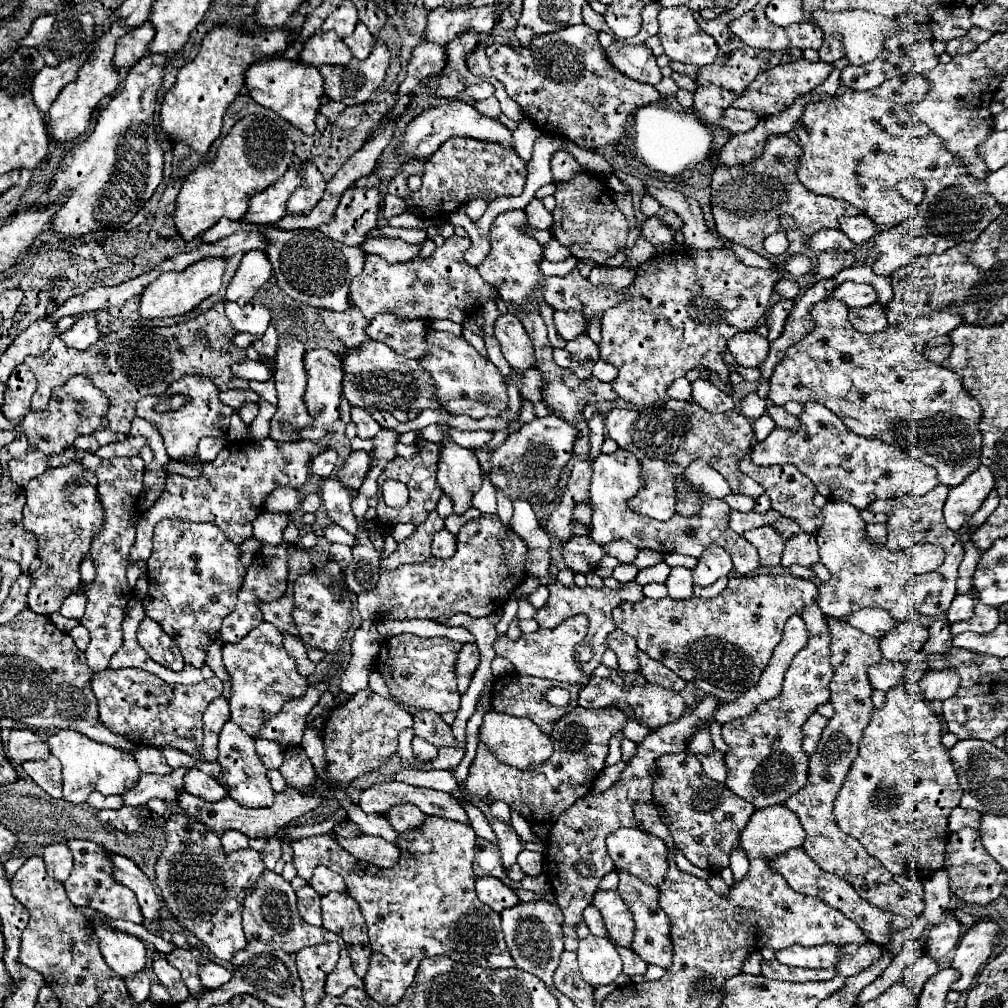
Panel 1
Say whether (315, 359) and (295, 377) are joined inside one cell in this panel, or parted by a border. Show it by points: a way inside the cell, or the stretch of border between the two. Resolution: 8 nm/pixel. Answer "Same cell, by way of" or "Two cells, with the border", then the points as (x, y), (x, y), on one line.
Two cells, with the border (300, 432), (301, 429), (304, 429), (304, 426), (307, 426), (313, 420), (308, 414), (308, 409), (303, 399), (307, 382), (303, 359), (307, 352)

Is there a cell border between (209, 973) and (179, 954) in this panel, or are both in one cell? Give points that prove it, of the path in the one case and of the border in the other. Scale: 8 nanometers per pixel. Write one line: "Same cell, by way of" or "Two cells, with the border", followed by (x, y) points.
Two cells, with the border (200, 995), (201, 982), (200, 977), (198, 976), (199, 963), (201, 963), (201, 961), (212, 960)

